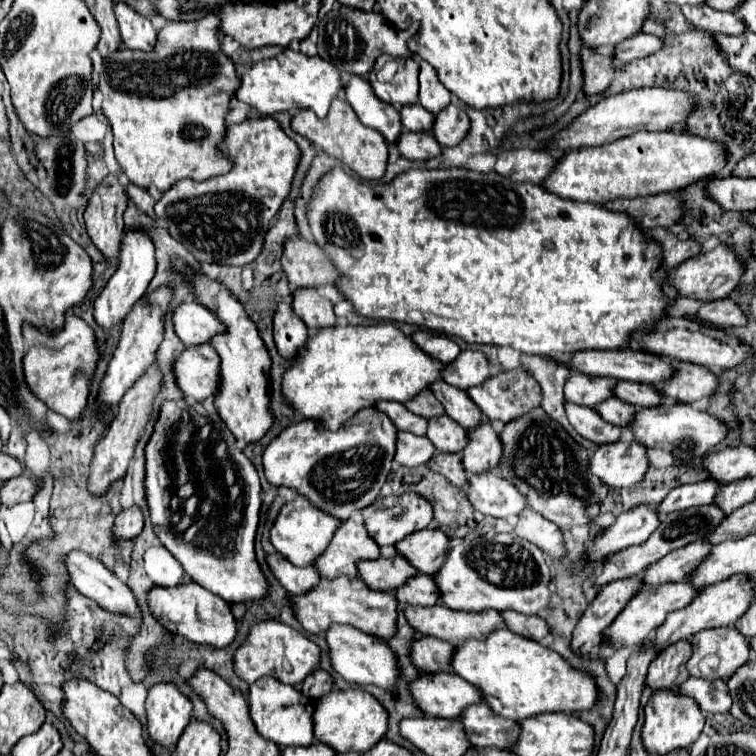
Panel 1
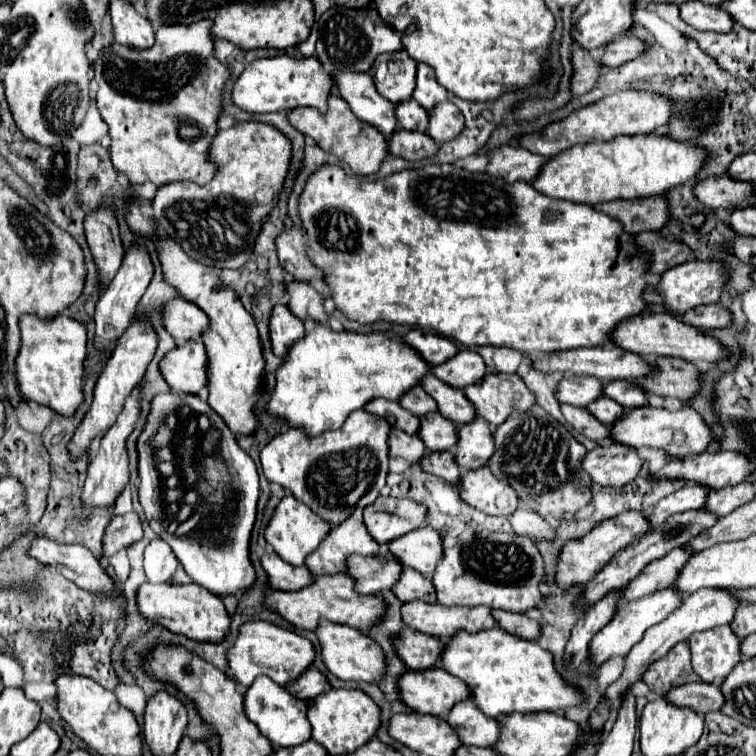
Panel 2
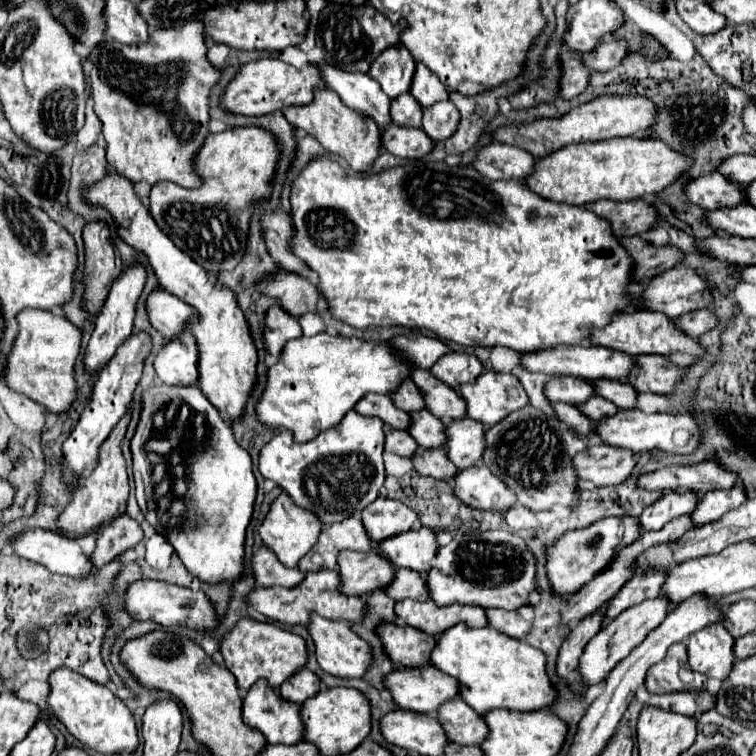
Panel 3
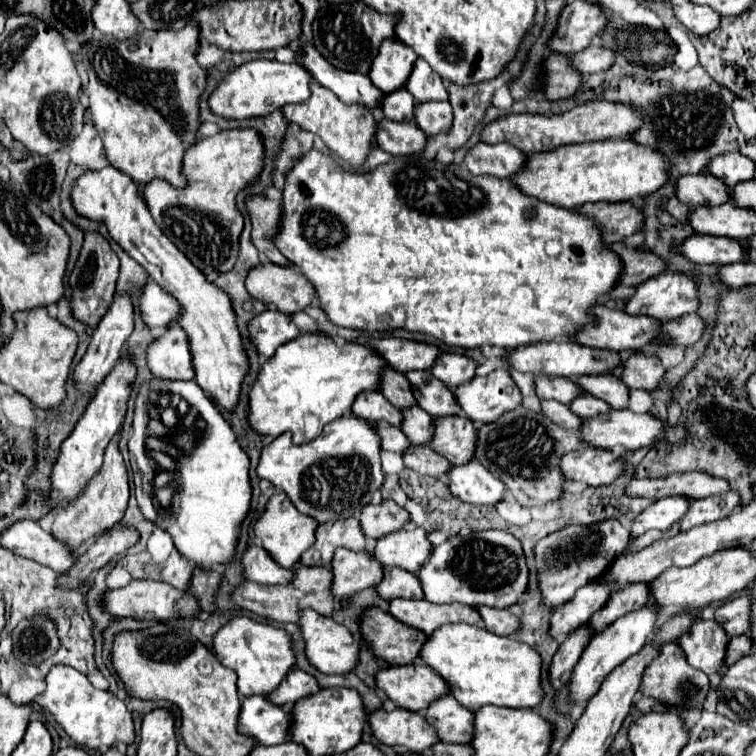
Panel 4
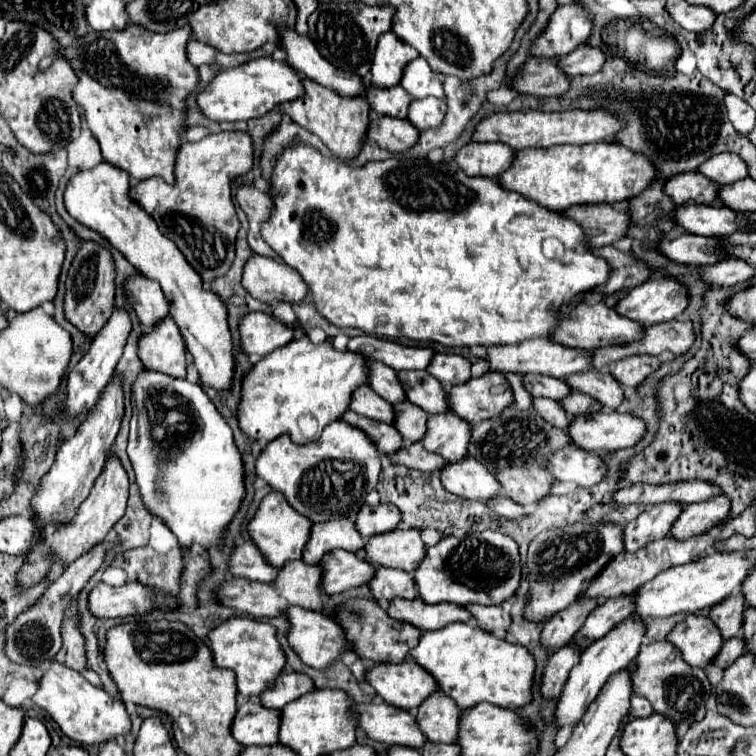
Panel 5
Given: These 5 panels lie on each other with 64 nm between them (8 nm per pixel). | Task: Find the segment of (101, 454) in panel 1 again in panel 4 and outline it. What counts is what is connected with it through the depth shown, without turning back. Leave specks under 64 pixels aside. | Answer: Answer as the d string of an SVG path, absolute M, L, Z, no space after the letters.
M120 432L106 446L104 464L94 474L94 478L88 482L88 486L84 488L84 492L76 500L68 502L68 506L64 506L62 510L58 510L58 514L56 514L56 520L52 524L52 534L58 540L62 540L68 546L72 546L74 550L86 538L90 538L94 534L102 534L110 526L114 526L116 522L120 522L122 516L124 516L124 510L128 506L128 496L130 496L130 490L128 490L128 472L126 472L126 466L124 466L124 458L122 458L122 454L118 450L118 440L120 440Z

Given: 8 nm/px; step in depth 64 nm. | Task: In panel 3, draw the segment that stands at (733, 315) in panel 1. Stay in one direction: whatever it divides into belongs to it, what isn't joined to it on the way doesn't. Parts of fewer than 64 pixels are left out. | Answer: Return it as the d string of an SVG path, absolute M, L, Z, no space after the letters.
M696 310L696 312L690 312L690 314L684 314L676 320L676 324L688 332L692 338L698 338L700 334L712 330L718 326L718 318L714 316L714 312L710 310Z

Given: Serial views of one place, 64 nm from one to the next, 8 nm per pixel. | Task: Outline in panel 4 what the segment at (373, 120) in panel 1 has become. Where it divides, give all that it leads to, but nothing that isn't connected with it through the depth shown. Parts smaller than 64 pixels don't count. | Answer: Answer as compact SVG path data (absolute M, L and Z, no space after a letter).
M312 46L300 48L300 58L306 70L312 72L314 80L324 88L332 90L346 104L360 104L368 110L382 110L384 94L378 90L368 76L358 72L346 72L326 62Z

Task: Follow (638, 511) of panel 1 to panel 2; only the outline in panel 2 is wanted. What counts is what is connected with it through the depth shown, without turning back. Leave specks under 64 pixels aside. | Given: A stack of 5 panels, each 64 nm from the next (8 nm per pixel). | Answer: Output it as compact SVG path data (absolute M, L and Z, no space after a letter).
M634 510L634 512L626 512L626 514L618 514L618 518L610 518L606 522L600 522L592 532L588 532L584 538L574 540L570 544L564 546L562 556L558 560L556 566L556 582L562 588L570 588L574 584L582 584L588 582L590 576L594 576L598 570L602 570L602 566L606 566L606 562L610 562L610 558L622 548L628 546L630 542L636 542L638 538L642 538L646 532L650 532L650 522L646 522L646 514Z

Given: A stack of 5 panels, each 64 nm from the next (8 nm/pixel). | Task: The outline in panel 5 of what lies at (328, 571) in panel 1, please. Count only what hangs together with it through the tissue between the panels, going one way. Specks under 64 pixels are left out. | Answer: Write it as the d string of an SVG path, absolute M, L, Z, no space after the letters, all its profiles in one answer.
M338 518L338 520L328 520L328 522L318 522L312 526L310 542L304 548L302 560L306 564L318 564L322 558L336 550L344 548L350 552L358 552L364 548L364 538L360 536L356 522L350 518Z

